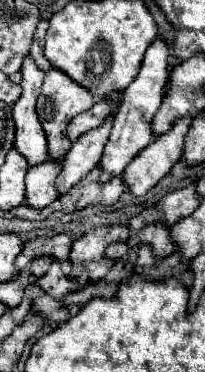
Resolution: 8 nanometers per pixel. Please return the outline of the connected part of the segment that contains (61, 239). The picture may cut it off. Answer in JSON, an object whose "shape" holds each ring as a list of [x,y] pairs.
{"shape":[[[60,233],[54,237],[38,237],[34,241],[28,241],[22,249],[22,253],[16,257],[16,269],[22,271],[26,267],[26,261],[40,257],[40,255],[50,255],[60,261],[68,261],[72,247],[72,237],[70,233]]]}

